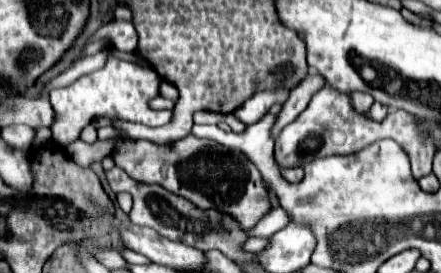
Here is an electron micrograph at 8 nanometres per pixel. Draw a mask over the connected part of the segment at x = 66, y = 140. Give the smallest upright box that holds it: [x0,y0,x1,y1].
[51,49,173,145]

